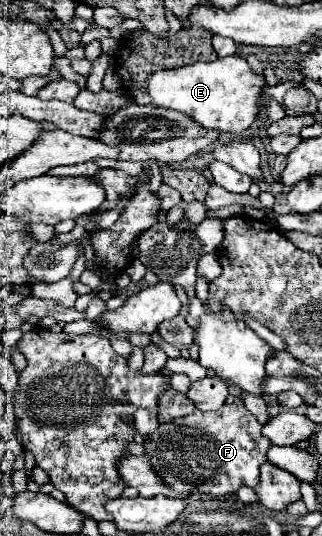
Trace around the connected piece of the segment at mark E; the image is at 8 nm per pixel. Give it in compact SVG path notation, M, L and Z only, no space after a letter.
M241 56L217 58L215 62L195 62L191 66L153 72L145 82L145 92L153 106L179 110L193 118L207 130L241 134L257 118L257 106L261 88L265 86L263 76L255 76Z

